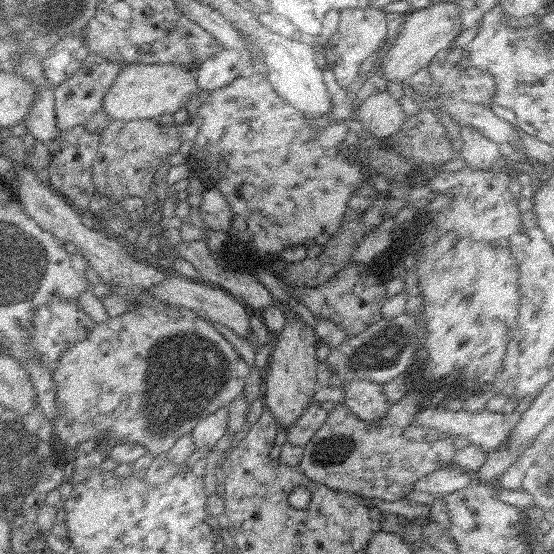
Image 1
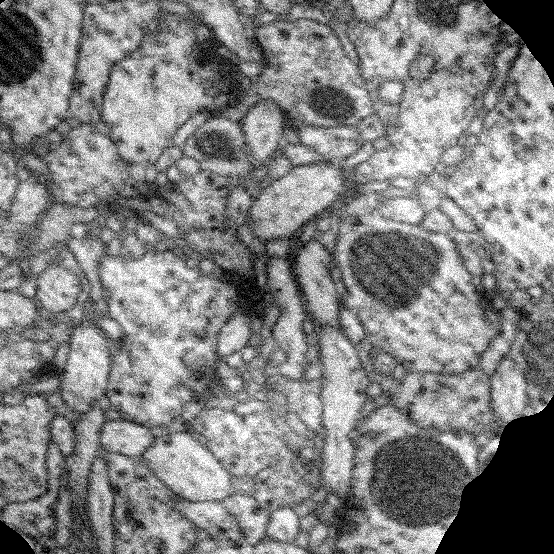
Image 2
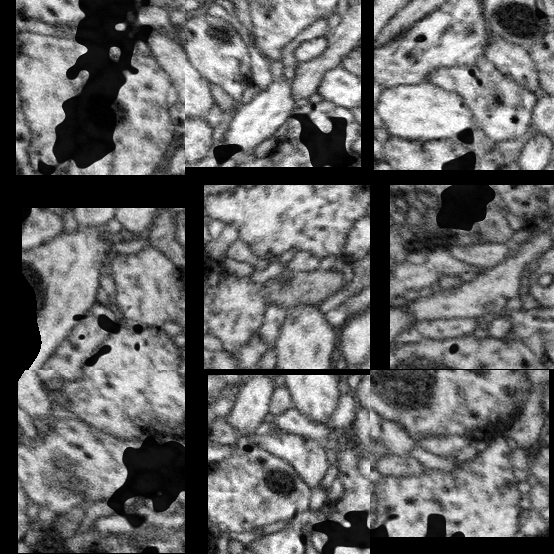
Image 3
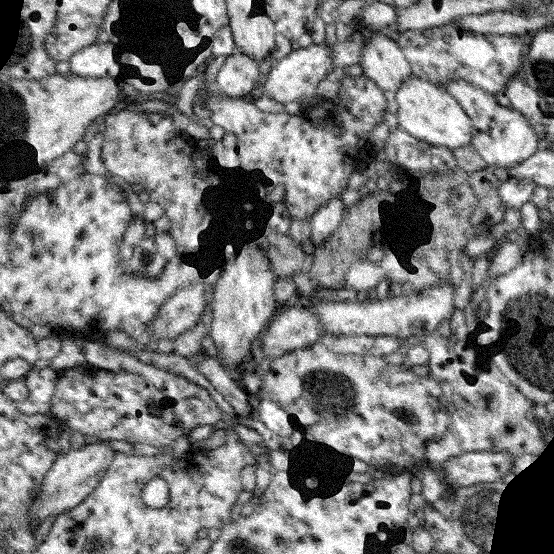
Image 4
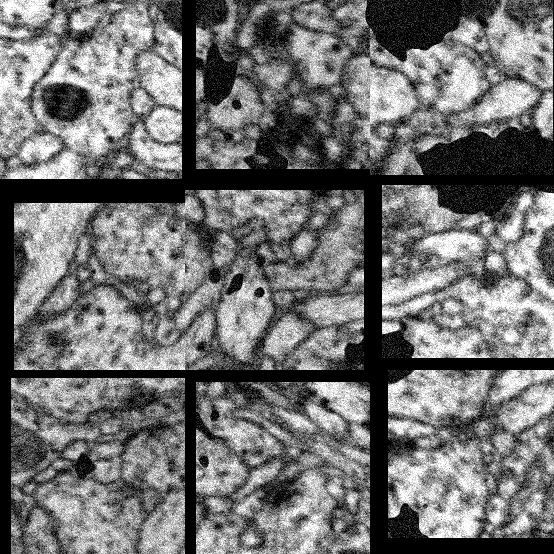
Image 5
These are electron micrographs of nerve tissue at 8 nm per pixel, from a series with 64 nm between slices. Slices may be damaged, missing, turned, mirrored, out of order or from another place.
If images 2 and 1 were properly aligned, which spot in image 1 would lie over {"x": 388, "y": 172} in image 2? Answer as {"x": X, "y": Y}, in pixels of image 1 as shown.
{"x": 250, "y": 442}

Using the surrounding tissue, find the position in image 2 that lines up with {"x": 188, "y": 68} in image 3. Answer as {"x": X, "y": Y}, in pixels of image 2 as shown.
{"x": 6, "y": 325}

